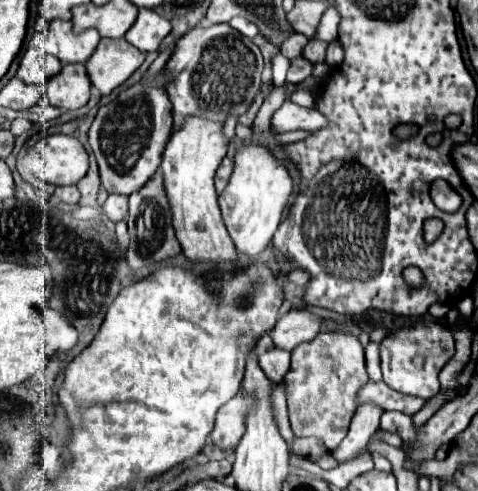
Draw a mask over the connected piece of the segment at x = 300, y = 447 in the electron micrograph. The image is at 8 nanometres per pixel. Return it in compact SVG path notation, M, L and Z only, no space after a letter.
M294 437L290 445L290 455L312 463L316 463L324 453L326 449L324 445L320 445L320 441L316 441L316 437Z

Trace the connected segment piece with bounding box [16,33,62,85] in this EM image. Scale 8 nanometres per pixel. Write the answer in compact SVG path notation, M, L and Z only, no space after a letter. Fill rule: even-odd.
M34 33L30 43L26 45L22 57L20 57L20 67L16 71L16 77L22 79L24 83L34 83L34 85L44 85L50 77L60 73L62 63L48 55L44 49L46 35Z

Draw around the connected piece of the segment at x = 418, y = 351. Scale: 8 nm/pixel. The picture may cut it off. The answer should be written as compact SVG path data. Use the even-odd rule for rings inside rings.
M416 323L414 329L396 329L380 343L380 361L382 361L382 377L384 383L392 389L418 395L422 399L432 399L440 393L438 373L440 369L454 357L454 337L452 331L440 323Z

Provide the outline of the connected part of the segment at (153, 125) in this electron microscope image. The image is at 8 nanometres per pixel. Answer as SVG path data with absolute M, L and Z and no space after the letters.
M164 69L158 71L156 75L144 73L138 83L120 91L120 95L114 101L110 101L108 105L102 105L98 109L98 113L92 121L92 127L90 127L88 141L96 153L98 167L100 167L100 179L102 179L104 189L108 189L108 193L130 195L136 189L140 189L160 167L164 145L168 143L170 133L172 133L172 103L168 101L166 85L168 85L168 73Z

